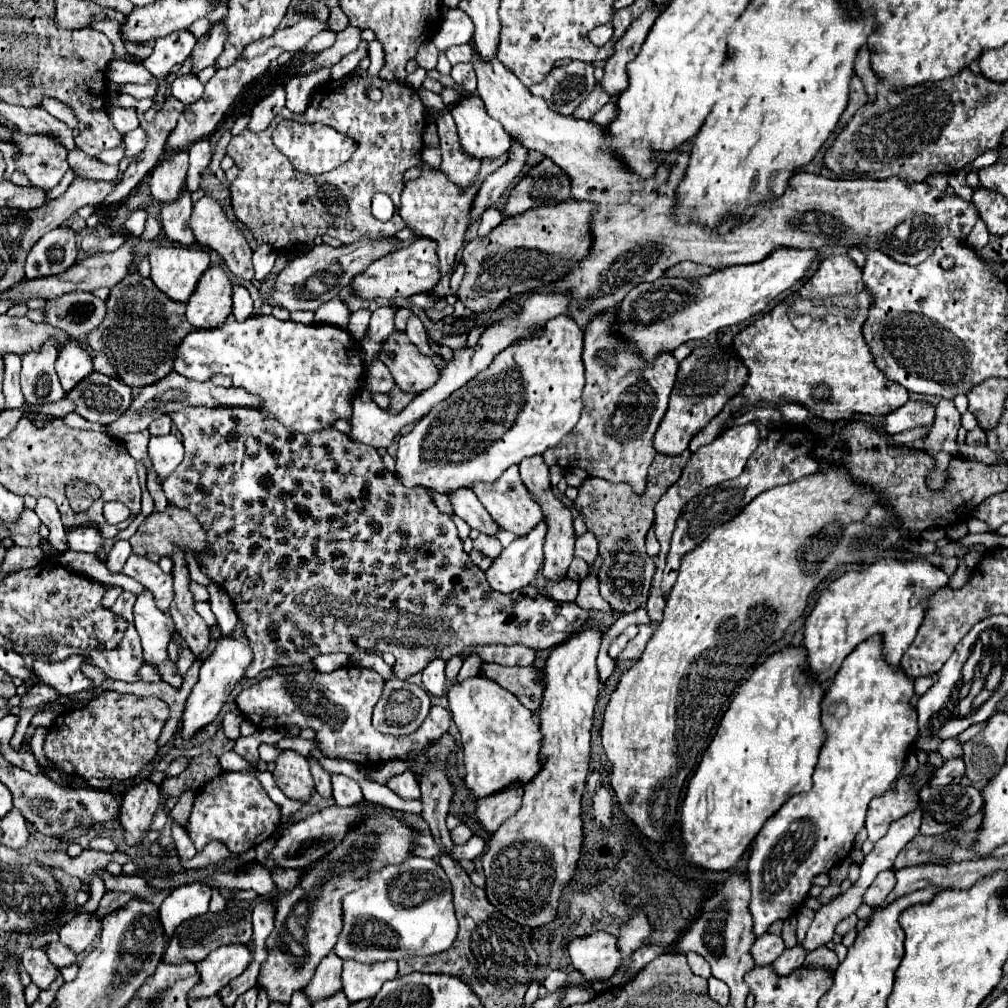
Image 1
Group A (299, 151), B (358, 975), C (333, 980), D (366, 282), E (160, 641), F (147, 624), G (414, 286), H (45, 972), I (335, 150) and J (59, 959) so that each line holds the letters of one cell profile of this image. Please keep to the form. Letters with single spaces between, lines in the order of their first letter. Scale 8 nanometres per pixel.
A I
B
C
D G
E F
H
J

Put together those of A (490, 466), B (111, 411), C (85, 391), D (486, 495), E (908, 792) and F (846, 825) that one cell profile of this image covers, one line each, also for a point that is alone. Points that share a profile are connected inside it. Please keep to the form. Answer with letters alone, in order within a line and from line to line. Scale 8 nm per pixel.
A
B C
D
E
F

